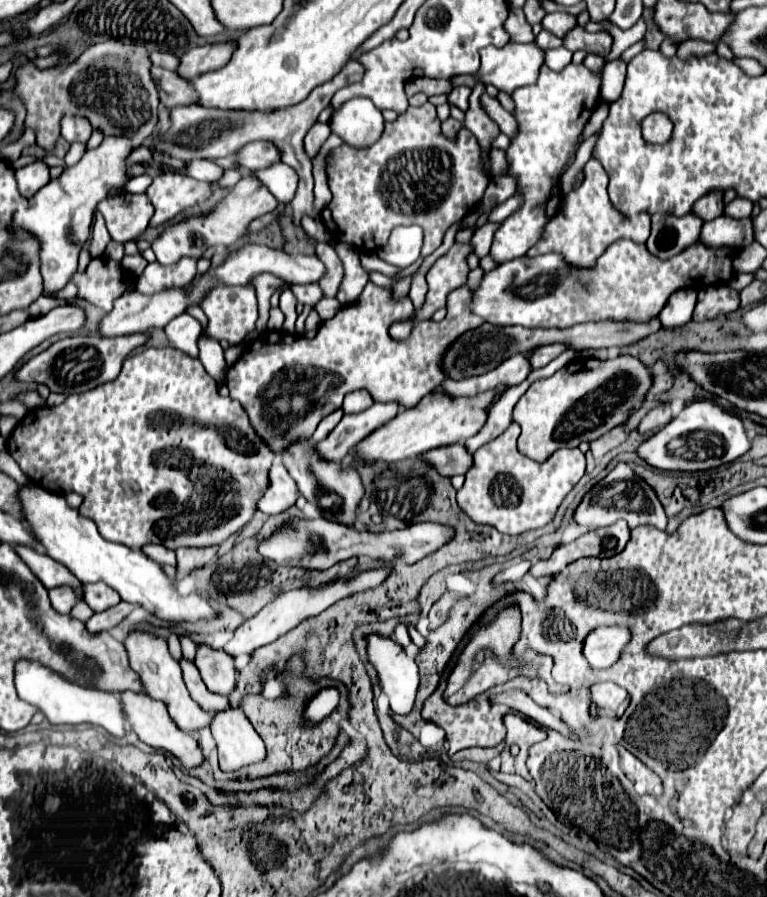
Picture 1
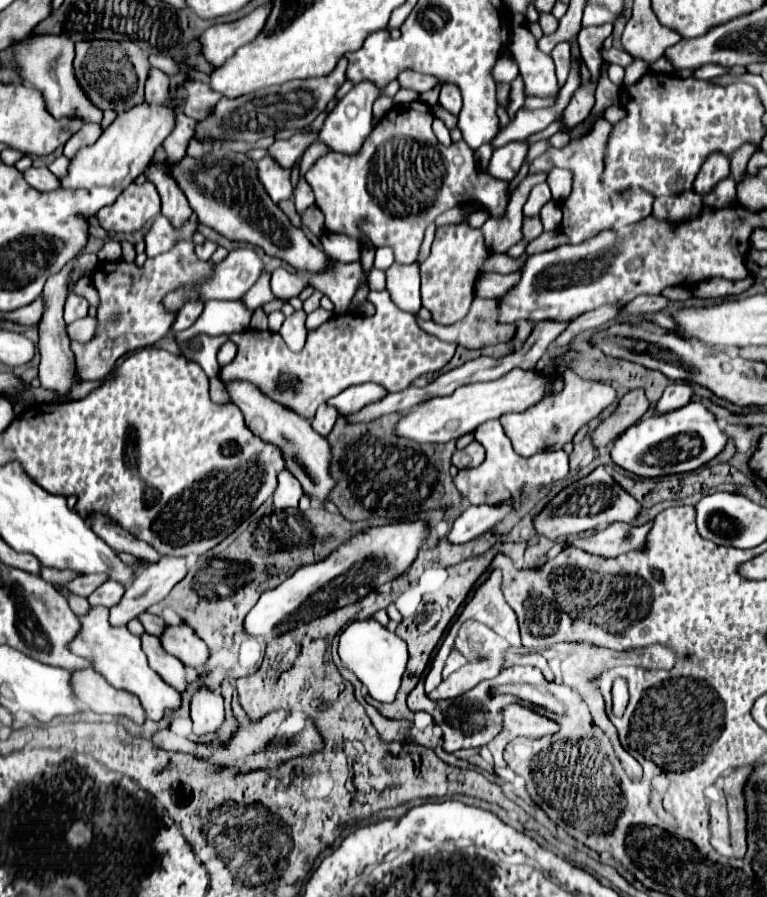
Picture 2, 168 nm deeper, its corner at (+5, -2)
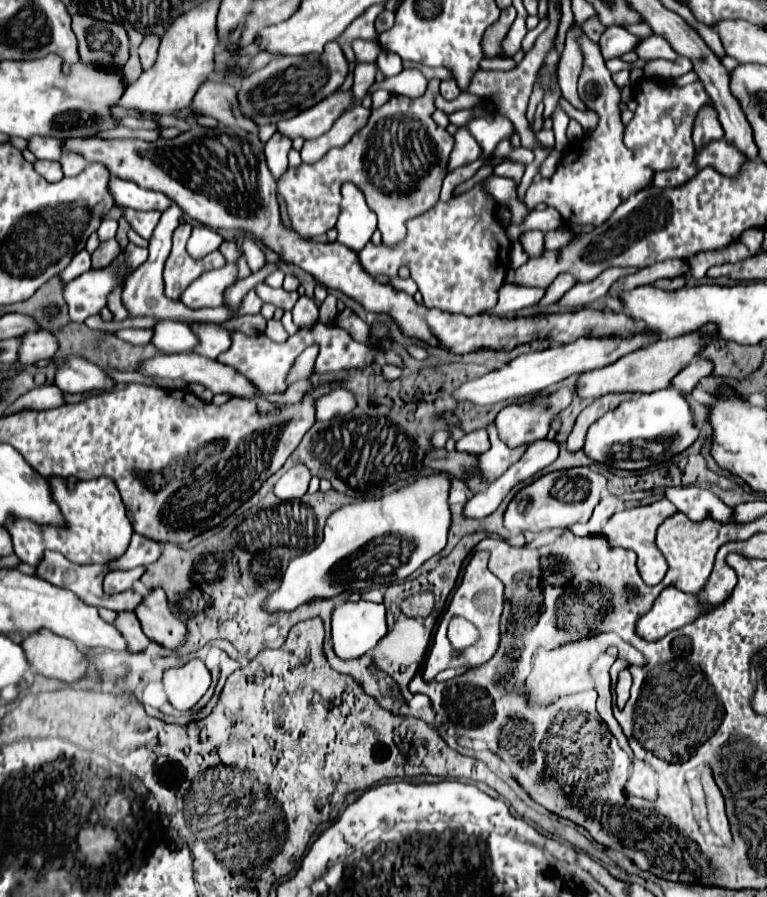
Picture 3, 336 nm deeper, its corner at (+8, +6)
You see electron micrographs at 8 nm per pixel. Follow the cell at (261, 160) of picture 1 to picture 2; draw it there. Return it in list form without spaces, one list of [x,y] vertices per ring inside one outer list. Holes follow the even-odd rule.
[[[294,135],[290,139],[280,139],[274,141],[268,147],[268,155],[282,167],[282,169],[290,169],[294,165],[296,159],[302,157],[302,153],[310,147],[310,141],[314,141],[316,135]]]

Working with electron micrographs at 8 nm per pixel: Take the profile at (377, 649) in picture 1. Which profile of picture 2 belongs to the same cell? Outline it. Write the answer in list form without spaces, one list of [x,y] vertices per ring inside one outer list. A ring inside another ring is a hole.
[[[374,619],[354,621],[340,635],[338,653],[342,663],[368,687],[368,693],[372,699],[380,703],[392,703],[396,699],[402,685],[402,675],[406,671],[406,663],[408,663],[406,643],[396,633],[384,629]]]

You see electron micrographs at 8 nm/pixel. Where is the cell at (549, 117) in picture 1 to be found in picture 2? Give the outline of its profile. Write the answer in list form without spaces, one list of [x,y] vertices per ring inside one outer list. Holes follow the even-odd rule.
[[[514,27],[510,37],[510,51],[518,59],[526,97],[558,97],[560,83],[554,73],[550,55],[536,49],[536,41],[526,27]]]

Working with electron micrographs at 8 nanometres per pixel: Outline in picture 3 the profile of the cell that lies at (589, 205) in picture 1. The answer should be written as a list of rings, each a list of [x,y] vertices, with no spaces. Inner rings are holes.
[[[585,33],[577,37],[583,53],[583,69],[579,73],[579,97],[587,107],[599,115],[599,125],[587,137],[567,145],[557,171],[549,179],[531,183],[525,193],[525,205],[547,203],[555,207],[565,223],[571,225],[603,225],[607,217],[631,195],[637,193],[653,179],[649,167],[639,167],[633,153],[623,143],[625,125],[621,123],[619,87],[613,83],[611,73],[605,67],[605,59],[599,53],[599,45]]]

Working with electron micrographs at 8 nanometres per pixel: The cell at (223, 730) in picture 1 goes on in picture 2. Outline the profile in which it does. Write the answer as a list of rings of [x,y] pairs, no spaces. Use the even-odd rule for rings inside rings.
[[[202,687],[200,691],[196,691],[192,699],[190,715],[192,715],[196,735],[216,735],[224,723],[222,695],[214,695]]]

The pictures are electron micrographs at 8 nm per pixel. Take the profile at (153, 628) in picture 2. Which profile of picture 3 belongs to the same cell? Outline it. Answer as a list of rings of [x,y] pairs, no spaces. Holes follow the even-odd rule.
[[[45,551],[43,559],[35,567],[35,577],[45,579],[45,581],[49,581],[55,587],[63,587],[63,589],[73,591],[87,605],[107,607],[107,609],[113,609],[113,611],[123,611],[123,609],[131,609],[133,611],[135,605],[139,605],[141,595],[137,591],[133,591],[133,589],[117,593],[117,595],[107,595],[103,591],[102,582],[108,572],[107,565],[75,565],[75,563],[67,561],[61,553],[55,553],[55,551]]]

